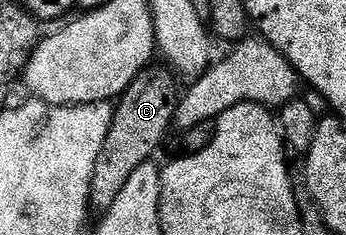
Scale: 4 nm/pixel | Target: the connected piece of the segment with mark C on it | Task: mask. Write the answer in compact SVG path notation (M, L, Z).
M149 67L139 73L131 87L115 102L110 131L106 135L106 143L102 143L102 155L98 155L98 163L94 163L93 210L106 210L110 203L114 203L114 199L118 199L122 187L126 187L130 180L130 175L134 175L138 167L149 164L155 158L152 156L159 151L164 136L165 141L169 136L168 128L173 128L178 104L177 78L168 69L169 74L164 69L156 68Z

